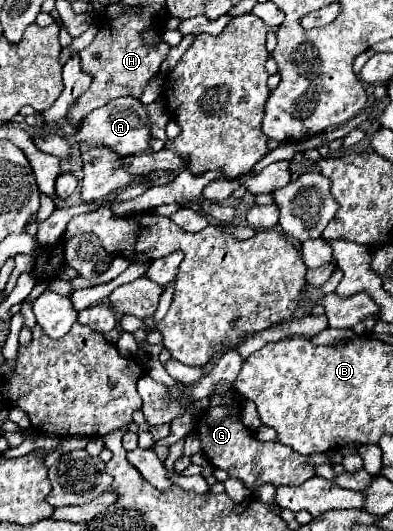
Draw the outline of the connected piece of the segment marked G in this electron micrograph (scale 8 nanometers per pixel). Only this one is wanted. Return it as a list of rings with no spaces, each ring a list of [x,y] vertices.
[[[235,382],[219,384],[215,386],[213,394],[209,396],[211,404],[205,410],[205,414],[199,418],[195,426],[195,434],[201,440],[201,450],[209,458],[209,462],[215,468],[231,472],[231,478],[237,478],[245,484],[249,490],[257,490],[263,484],[273,486],[301,486],[309,478],[317,476],[315,466],[309,466],[309,456],[295,454],[289,446],[283,446],[281,442],[261,442],[255,438],[255,432],[243,426],[241,422],[241,396],[235,388]]]

